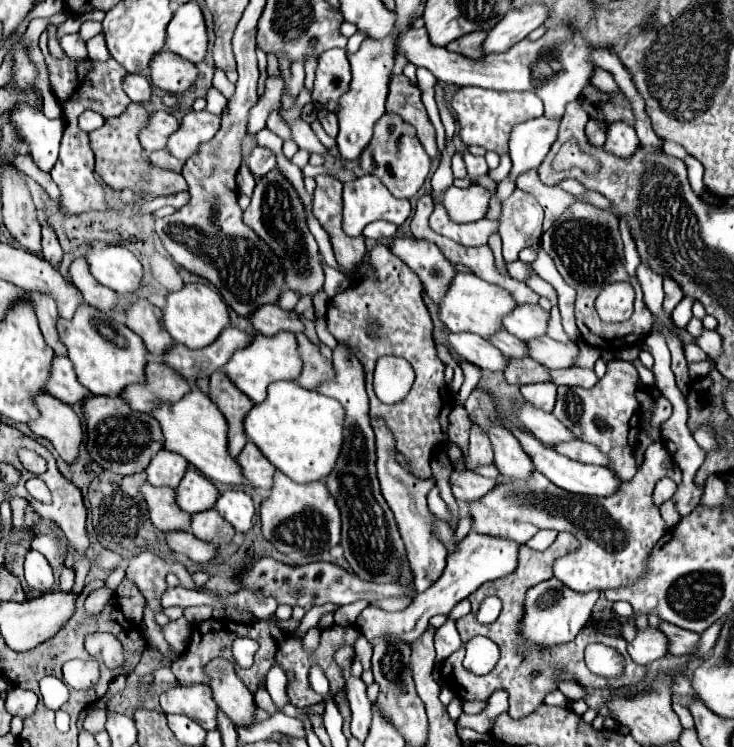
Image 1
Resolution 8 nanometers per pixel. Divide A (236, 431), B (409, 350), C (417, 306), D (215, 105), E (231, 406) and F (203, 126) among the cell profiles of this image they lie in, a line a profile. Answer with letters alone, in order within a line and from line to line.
A E
B C
D
F

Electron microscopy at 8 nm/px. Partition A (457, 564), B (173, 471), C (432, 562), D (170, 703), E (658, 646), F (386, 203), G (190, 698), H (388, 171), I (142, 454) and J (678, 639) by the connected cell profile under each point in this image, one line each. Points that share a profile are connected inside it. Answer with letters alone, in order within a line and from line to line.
A
B
C
D G
E
F
H
I
J

